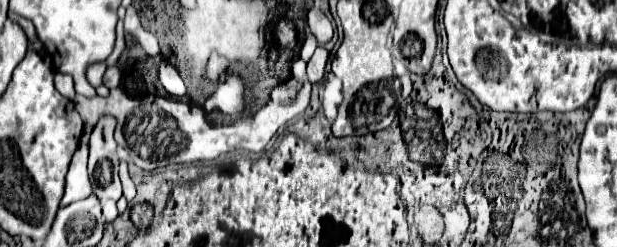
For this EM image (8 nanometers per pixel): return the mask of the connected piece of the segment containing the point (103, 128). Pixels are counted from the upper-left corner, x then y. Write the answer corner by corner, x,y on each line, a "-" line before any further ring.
101,117
89,141
89,177
93,183
93,195
99,201
117,201
121,197
121,181
117,175
119,161
113,155
113,149
117,147
113,131
115,119

